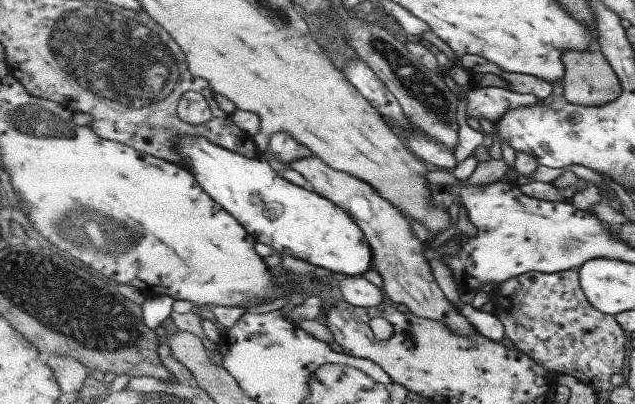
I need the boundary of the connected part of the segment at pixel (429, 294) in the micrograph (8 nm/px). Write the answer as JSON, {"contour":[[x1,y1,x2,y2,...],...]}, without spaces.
{"contour":[[316,155,295,159,289,166,306,179,313,191,324,194,330,201,337,202,361,226,373,248,373,261,375,269,382,278,383,291,394,304,404,304,408,307,408,311,417,314,418,317,445,321,454,333,462,335,478,333,478,329,460,314,456,305,446,299,444,290,440,289,430,269,430,263,422,253,427,245,413,233,413,226,410,225,408,217,404,217,390,201,386,201,373,185,348,172,330,167]]}

